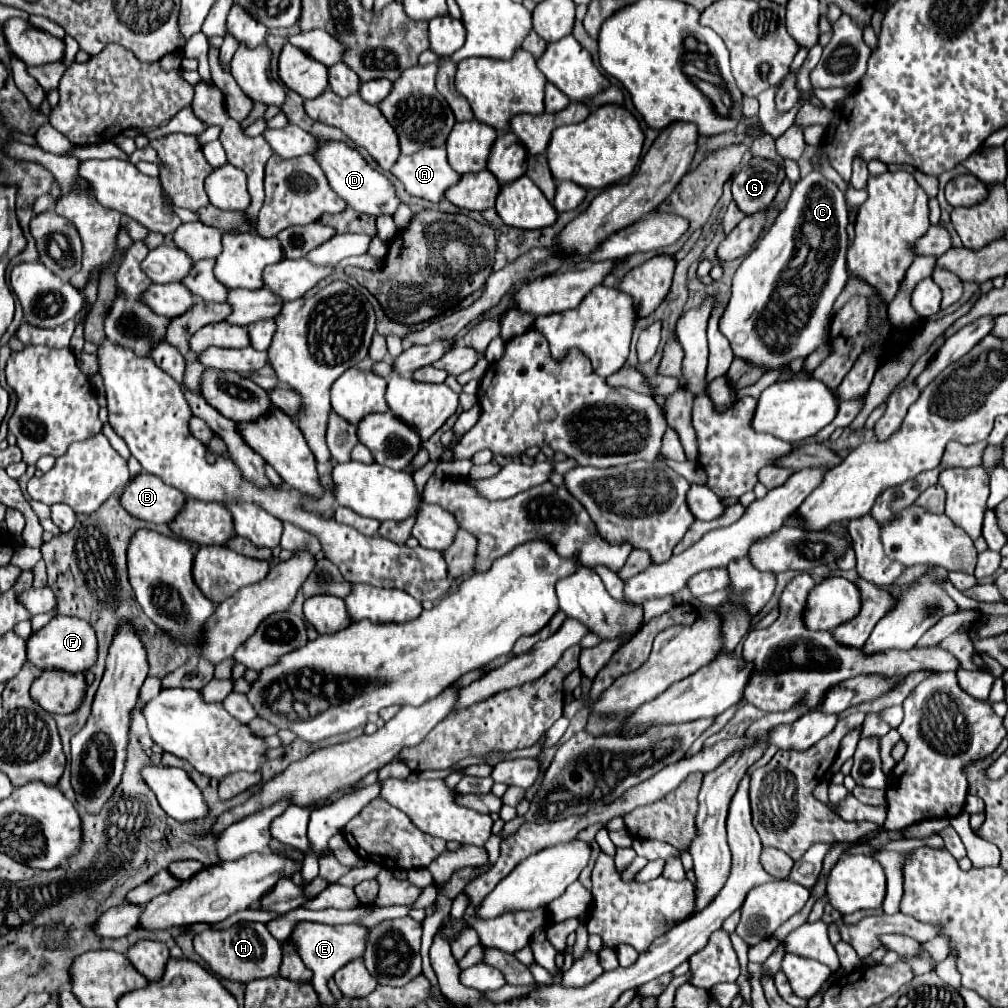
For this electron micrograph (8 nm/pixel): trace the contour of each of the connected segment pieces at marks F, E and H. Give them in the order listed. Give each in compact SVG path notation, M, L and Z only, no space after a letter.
M55 615L45 627L31 633L27 639L27 661L33 663L39 671L67 671L83 673L97 659L97 639L91 625L77 617Z
M301 921L293 927L295 943L299 943L299 957L303 963L313 971L311 985L319 997L319 1001L327 1007L335 1007L335 999L327 987L327 981L335 975L337 969L347 965L353 959L363 957L365 945L367 945L367 929L361 925L321 925L321 923L311 923L311 921Z
M235 923L223 931L203 931L195 935L195 951L223 979L247 985L279 973L281 945L263 923Z

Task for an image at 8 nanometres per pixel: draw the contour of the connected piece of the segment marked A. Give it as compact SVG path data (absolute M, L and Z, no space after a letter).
M423 147L421 151L417 151L413 155L401 155L397 159L397 163L391 167L391 173L405 185L409 195L423 197L431 203L437 203L439 199L443 199L447 187L451 187L451 185L455 185L455 181L459 181L459 173L455 173L451 169L451 165L447 163L445 147Z

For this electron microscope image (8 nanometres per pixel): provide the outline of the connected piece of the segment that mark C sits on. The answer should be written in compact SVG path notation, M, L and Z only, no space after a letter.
M809 173L795 183L787 205L781 209L775 223L737 269L729 305L719 319L719 331L729 339L737 359L763 369L763 373L785 373L795 359L809 357L827 341L829 315L835 299L847 285L847 225L845 195L835 183L827 181L821 173Z

